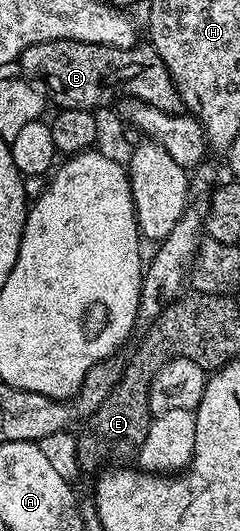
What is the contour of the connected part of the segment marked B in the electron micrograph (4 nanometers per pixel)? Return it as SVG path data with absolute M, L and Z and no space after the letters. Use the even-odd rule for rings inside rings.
M46 41L25 49L17 64L22 80L28 81L60 110L98 111L102 105L116 99L140 101L166 113L183 113L185 109L161 55L157 55L150 43L136 43L131 49L118 49L80 41Z

